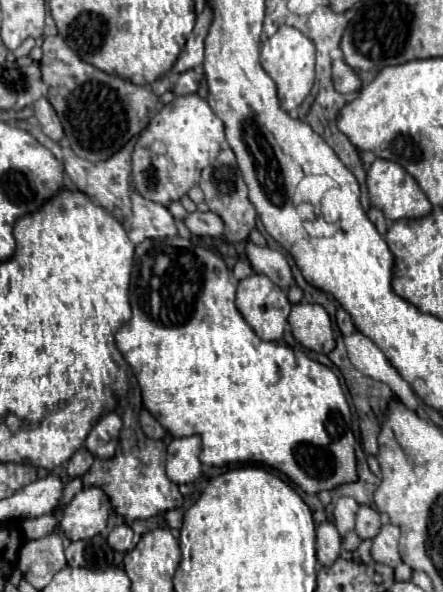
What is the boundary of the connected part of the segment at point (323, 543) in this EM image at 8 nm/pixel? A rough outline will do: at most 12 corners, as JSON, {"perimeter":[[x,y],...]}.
{"perimeter":[[332,522],[316,528],[316,556],[332,566],[342,538]]}

